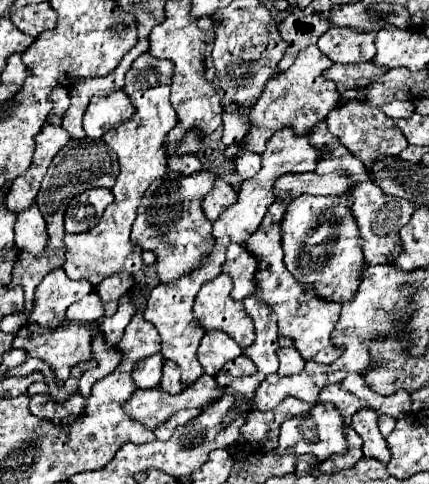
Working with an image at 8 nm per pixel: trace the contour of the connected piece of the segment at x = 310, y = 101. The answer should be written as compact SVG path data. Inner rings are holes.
M308 46L298 54L298 58L290 66L290 70L286 70L284 74L278 74L274 80L270 80L266 84L266 90L264 90L260 102L250 112L250 130L240 142L242 152L262 154L268 138L272 134L276 134L276 130L292 128L292 130L296 130L296 134L306 134L318 120L326 118L328 112L334 108L334 104L340 98L334 82L328 82L322 78L322 72L330 66L332 66L332 60L326 54L322 54L318 50L318 46Z

